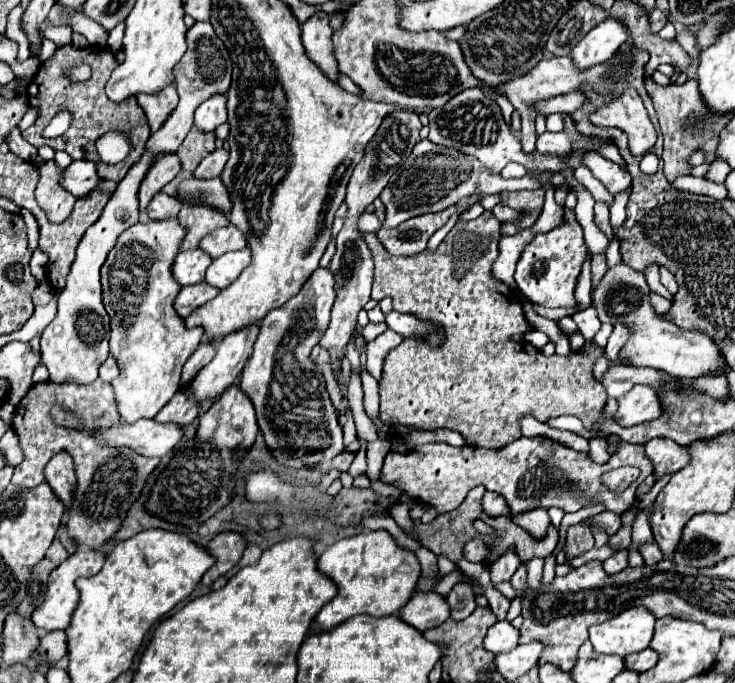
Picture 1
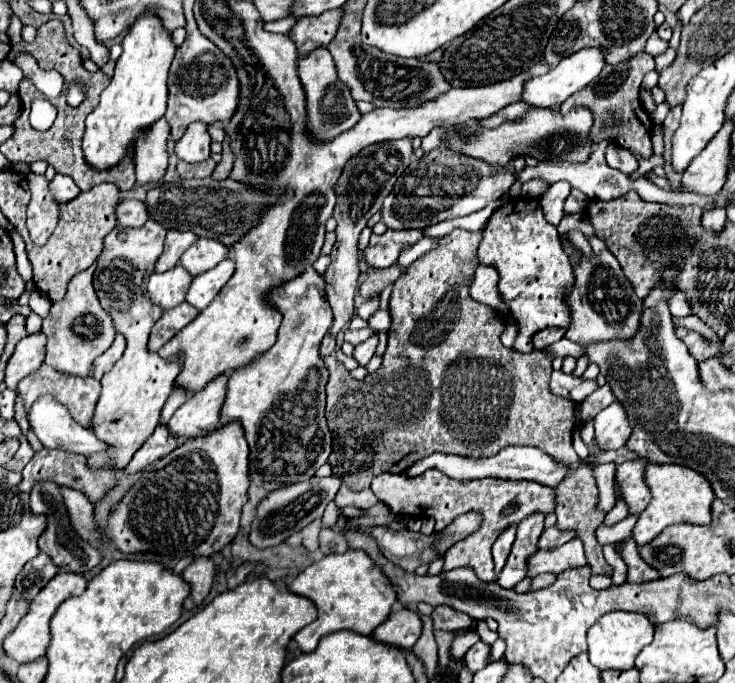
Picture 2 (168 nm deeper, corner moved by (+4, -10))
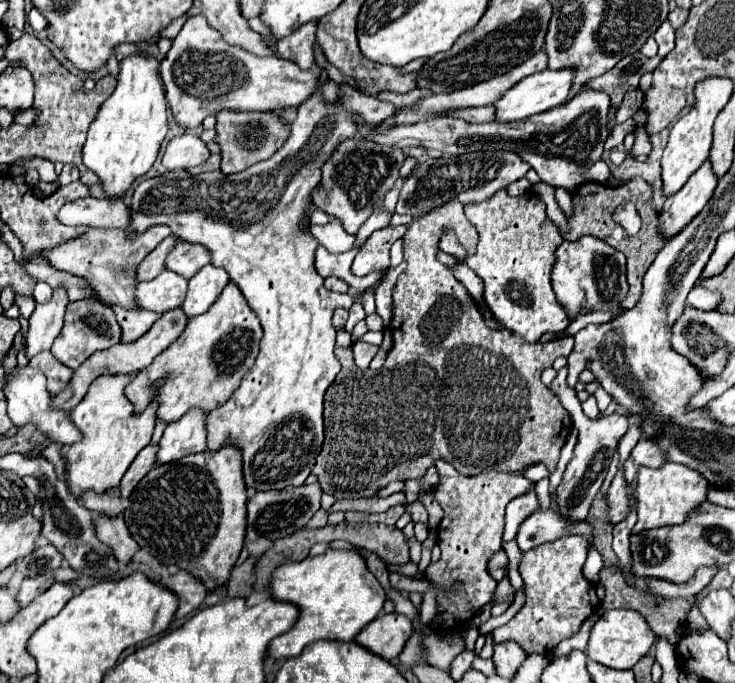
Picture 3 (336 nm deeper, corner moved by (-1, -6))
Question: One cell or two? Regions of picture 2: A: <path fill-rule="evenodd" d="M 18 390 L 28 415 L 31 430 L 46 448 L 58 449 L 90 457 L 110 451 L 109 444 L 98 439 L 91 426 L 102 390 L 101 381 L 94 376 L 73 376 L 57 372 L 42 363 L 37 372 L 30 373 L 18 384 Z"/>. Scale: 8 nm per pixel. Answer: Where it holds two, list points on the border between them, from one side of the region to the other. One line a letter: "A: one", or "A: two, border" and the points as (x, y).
A: two, border (27, 412), (40, 395), (50, 394), (79, 423), (90, 427)

